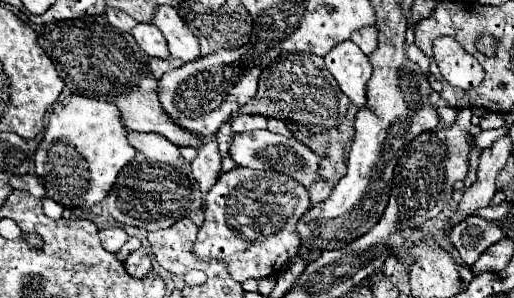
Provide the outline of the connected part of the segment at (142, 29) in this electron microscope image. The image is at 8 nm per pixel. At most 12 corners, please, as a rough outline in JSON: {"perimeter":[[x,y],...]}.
{"perimeter":[[151,22],[131,30],[149,56],[169,56],[165,36]]}

